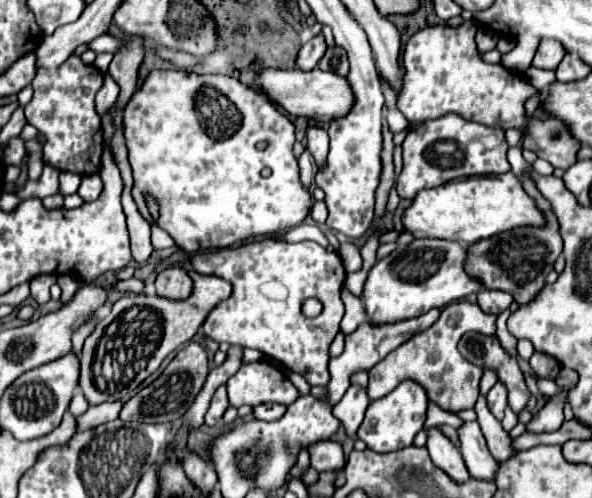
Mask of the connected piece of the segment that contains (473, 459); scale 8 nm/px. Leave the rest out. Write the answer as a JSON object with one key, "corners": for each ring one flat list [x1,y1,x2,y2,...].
{"corners":[[463,422,463,426,457,430,459,442,461,442,461,454,465,464,469,466,469,474,475,478,493,478,497,462,491,456,483,434,479,432,477,422]]}

